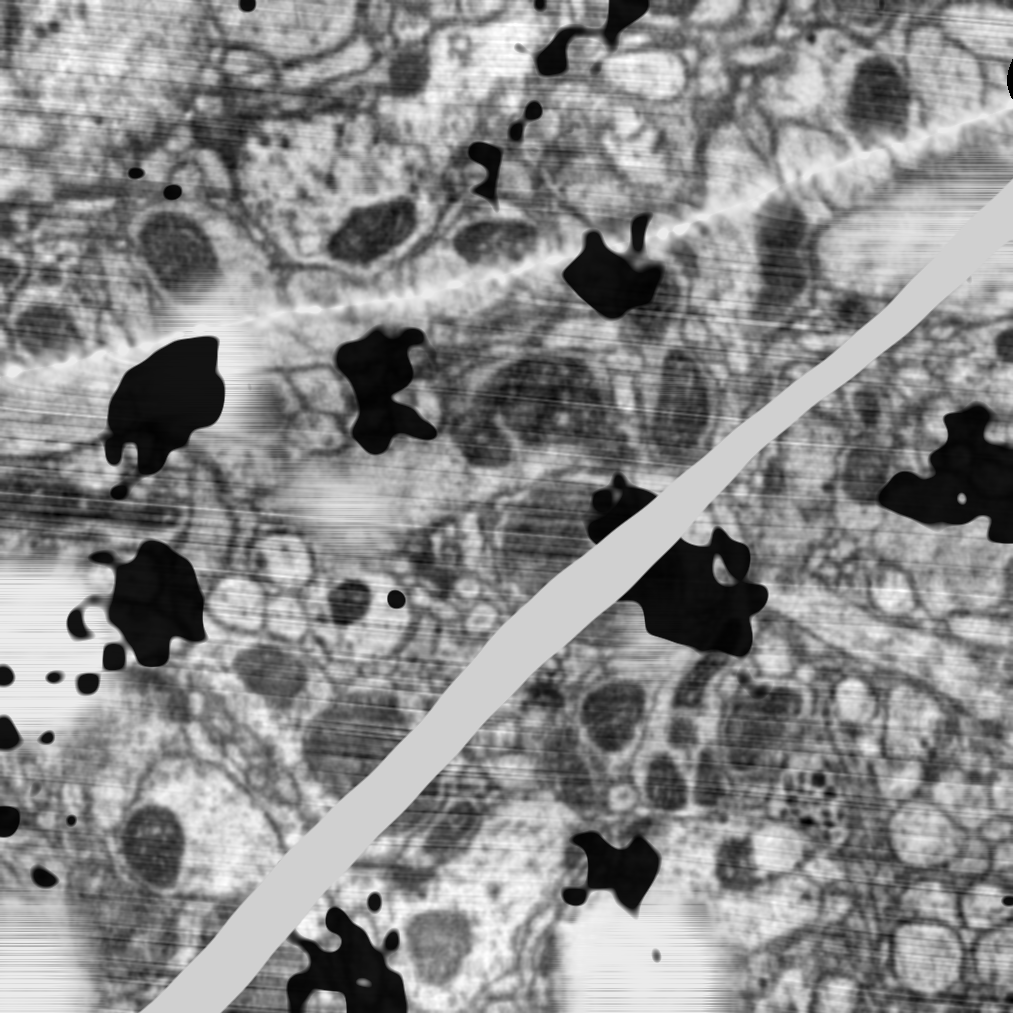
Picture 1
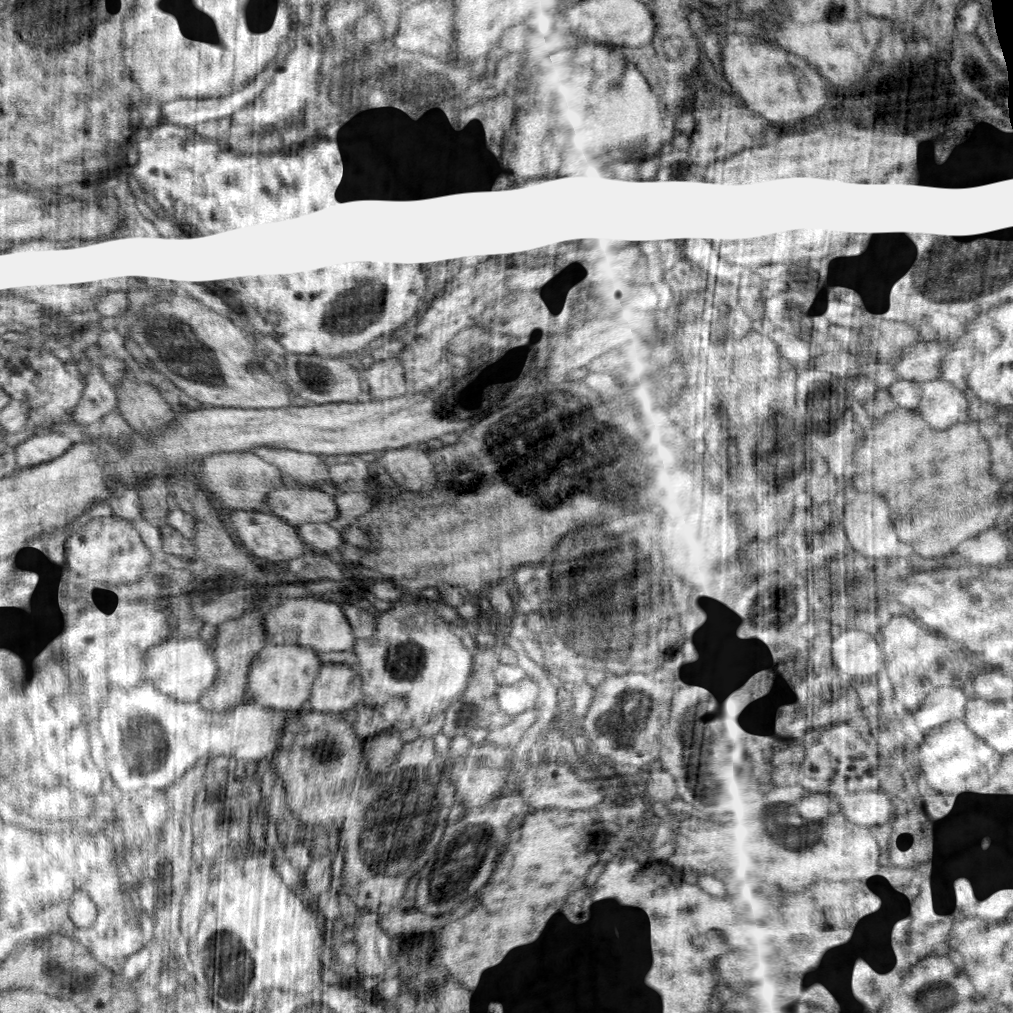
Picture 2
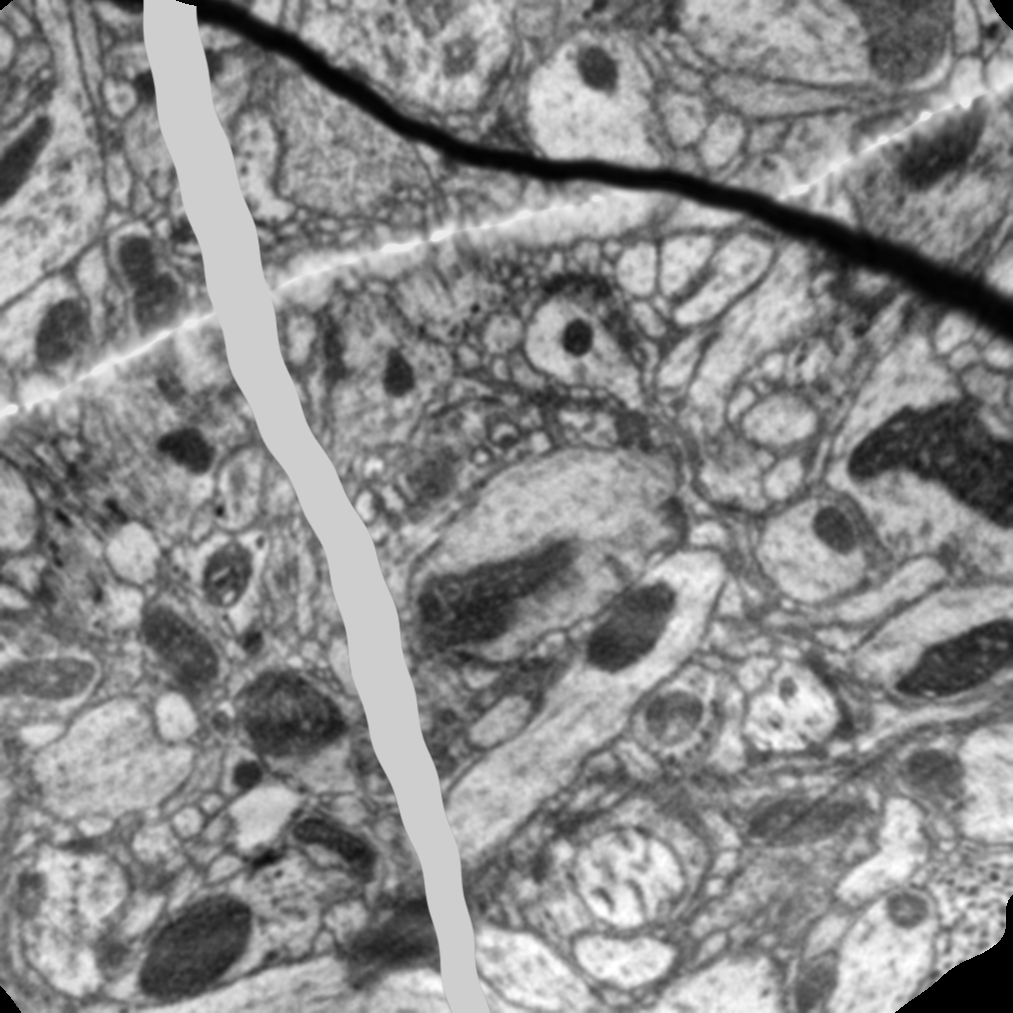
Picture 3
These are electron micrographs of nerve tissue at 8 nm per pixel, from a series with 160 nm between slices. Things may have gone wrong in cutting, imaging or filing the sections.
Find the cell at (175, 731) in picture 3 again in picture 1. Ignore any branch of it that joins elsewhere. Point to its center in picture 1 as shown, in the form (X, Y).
(891, 591)

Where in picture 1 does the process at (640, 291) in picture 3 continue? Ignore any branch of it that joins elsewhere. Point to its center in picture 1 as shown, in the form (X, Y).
(286, 618)

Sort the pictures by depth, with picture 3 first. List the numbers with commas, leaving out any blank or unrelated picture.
3, 2, 1

